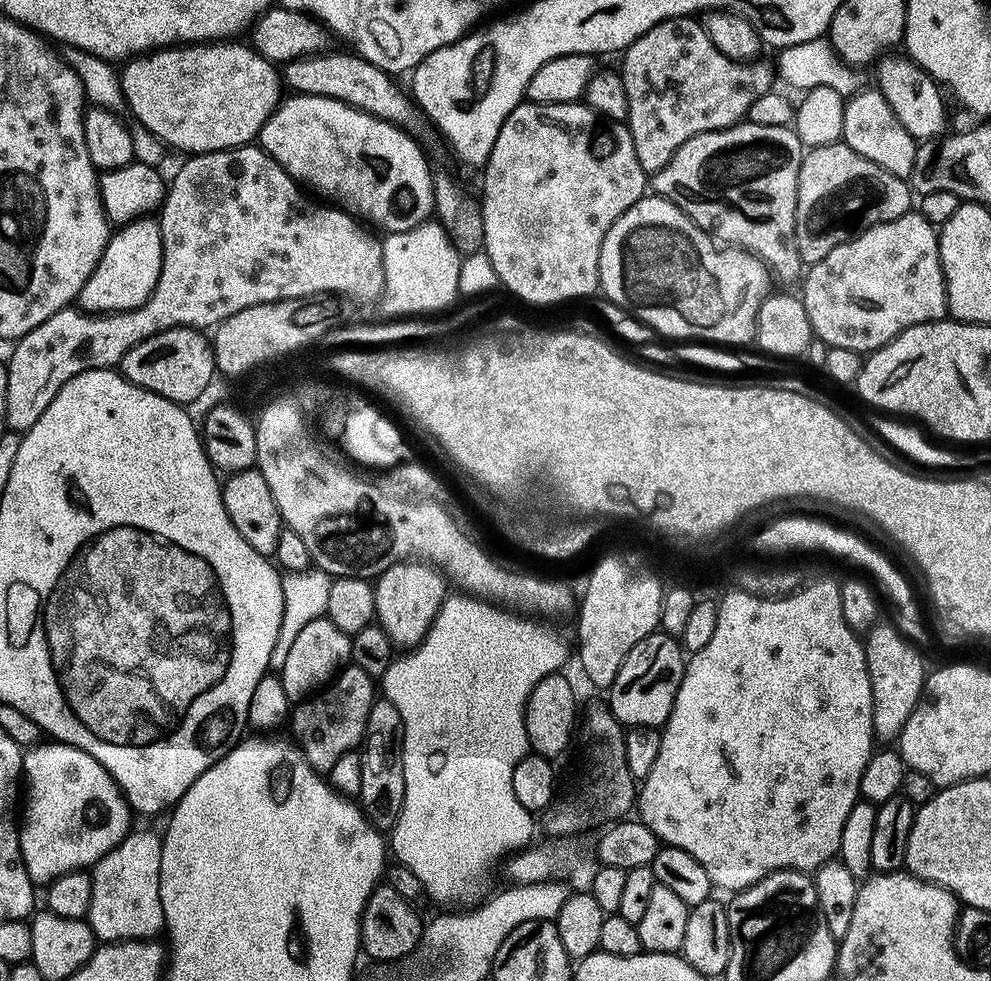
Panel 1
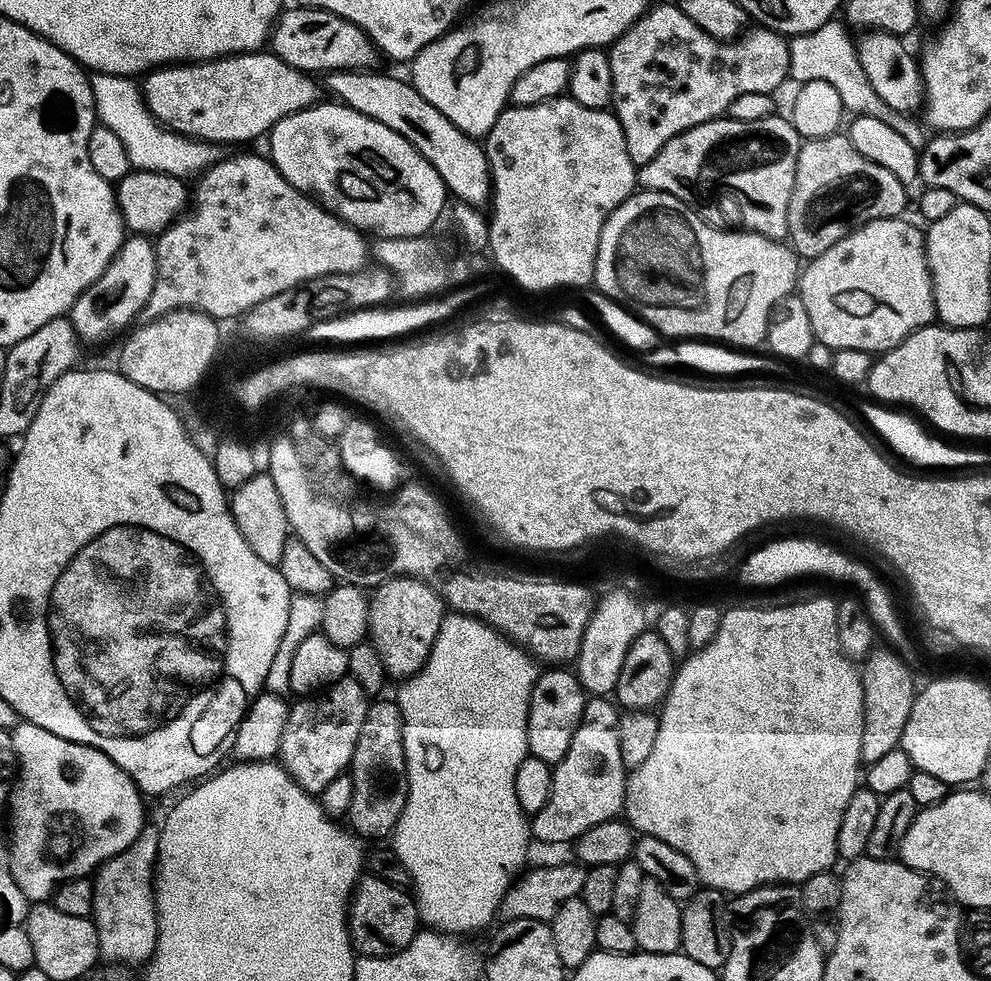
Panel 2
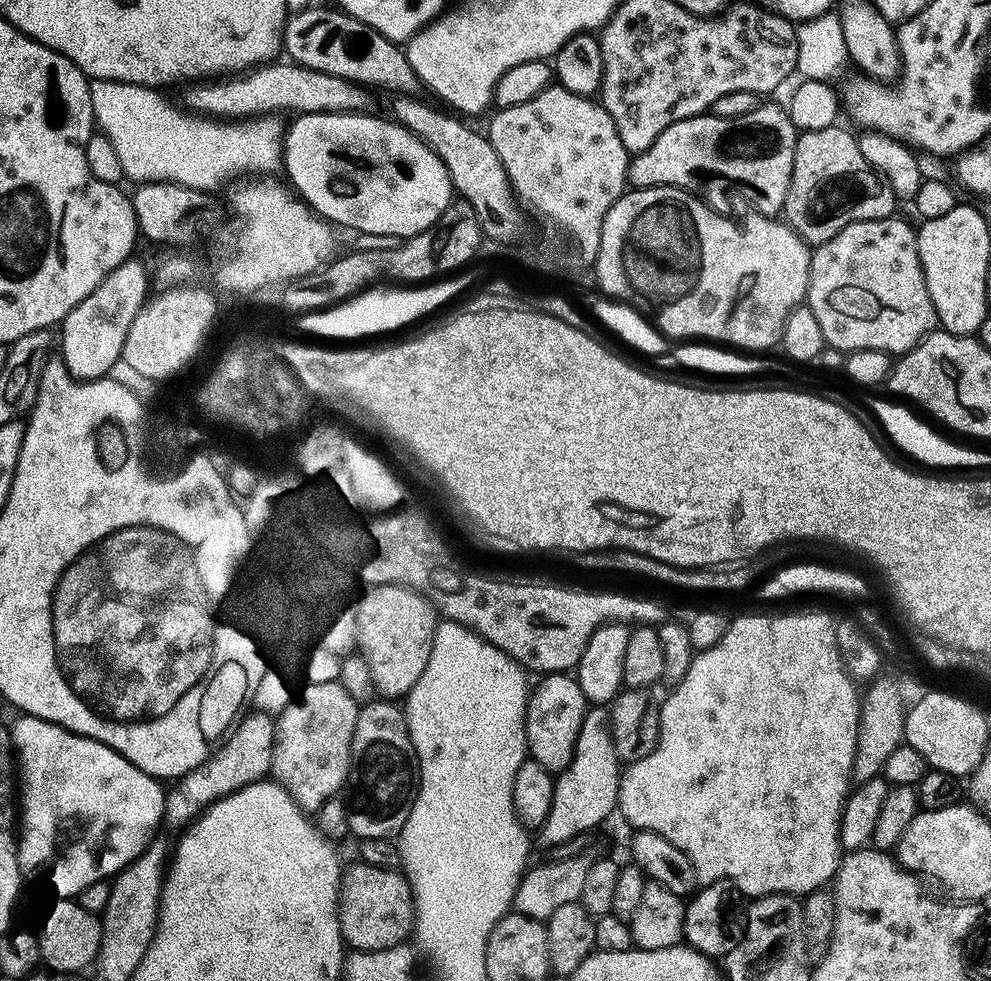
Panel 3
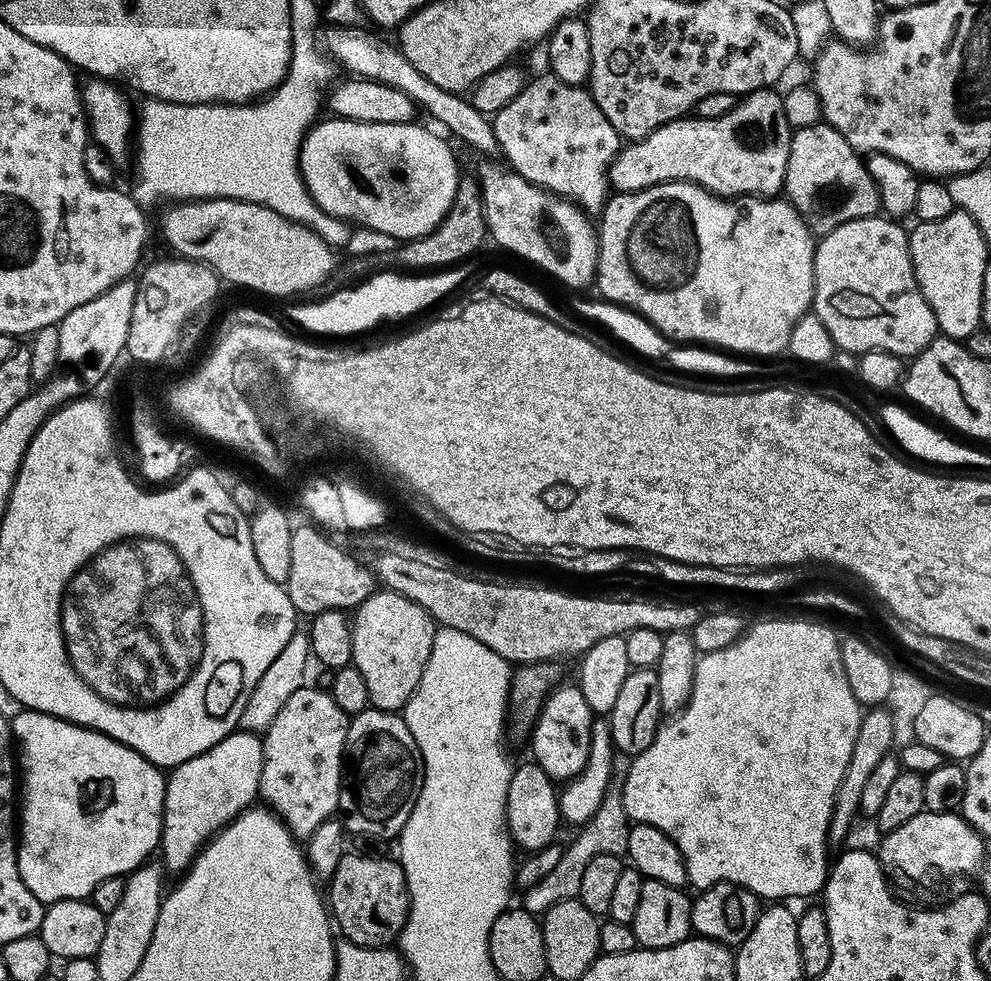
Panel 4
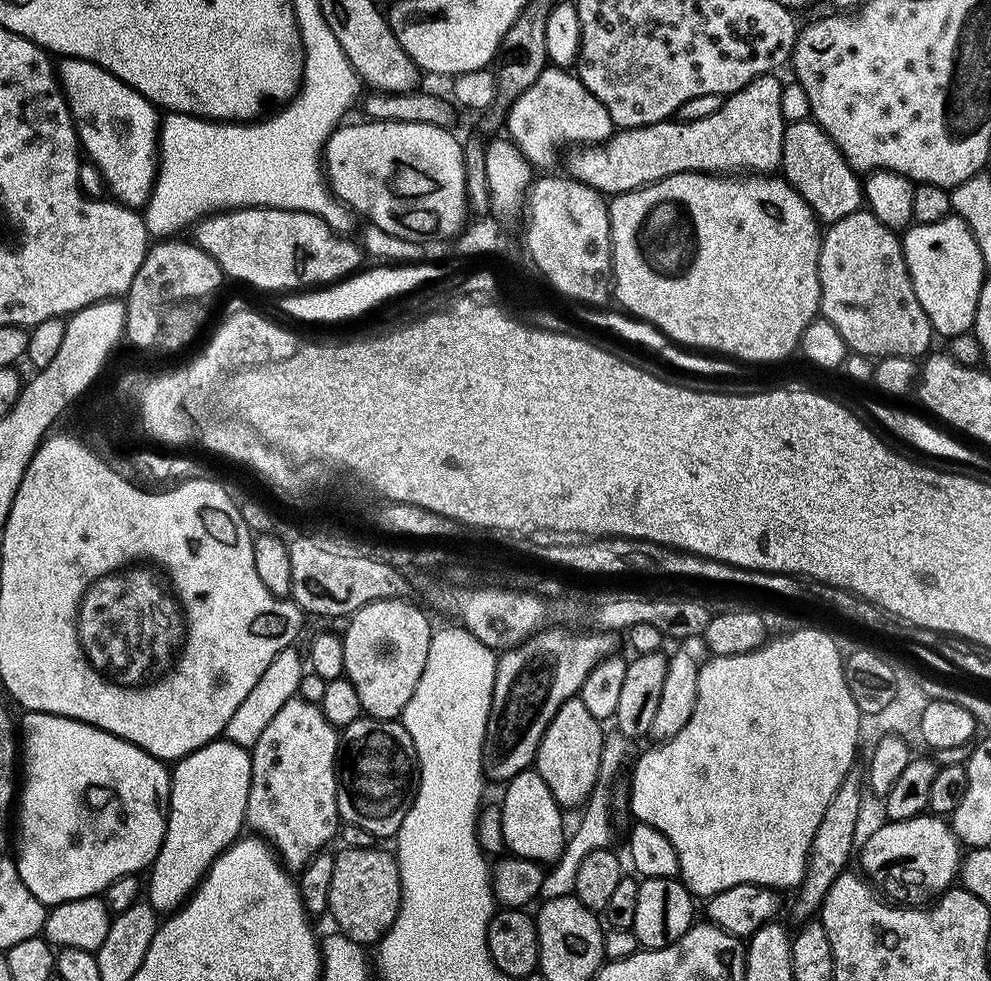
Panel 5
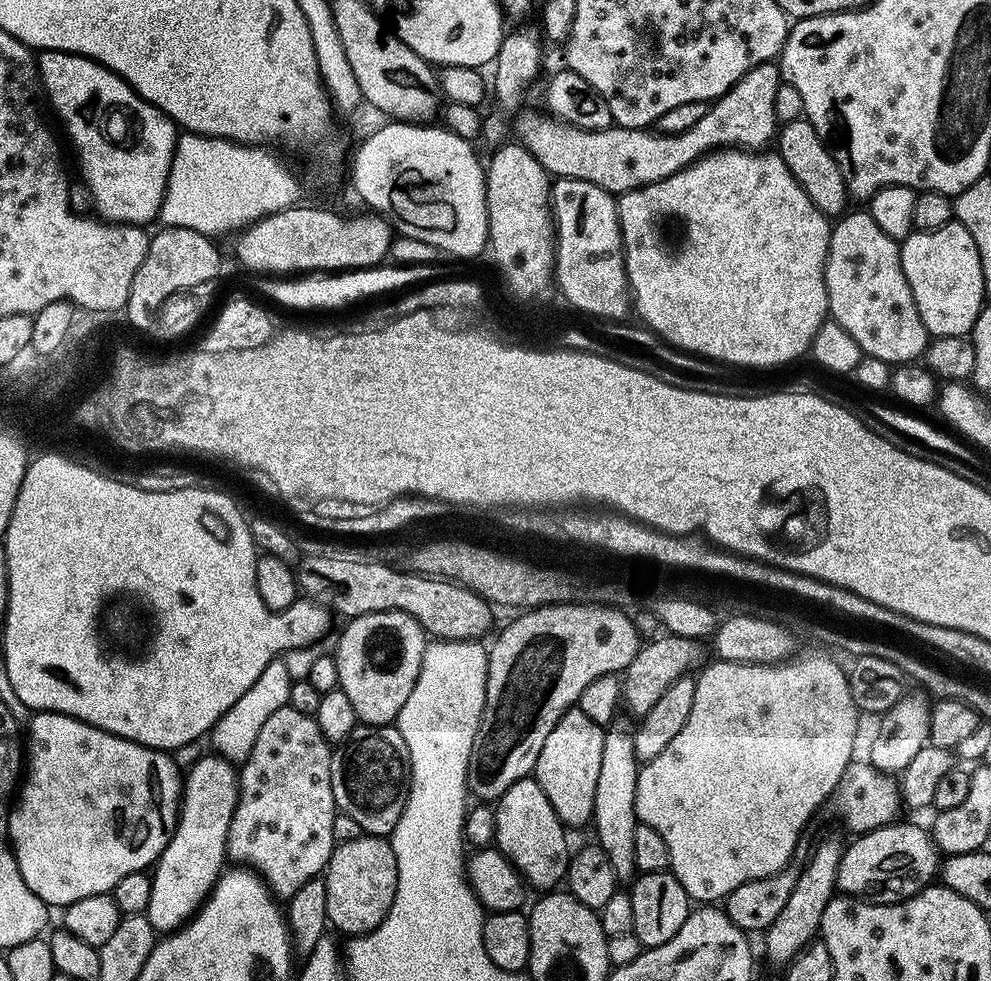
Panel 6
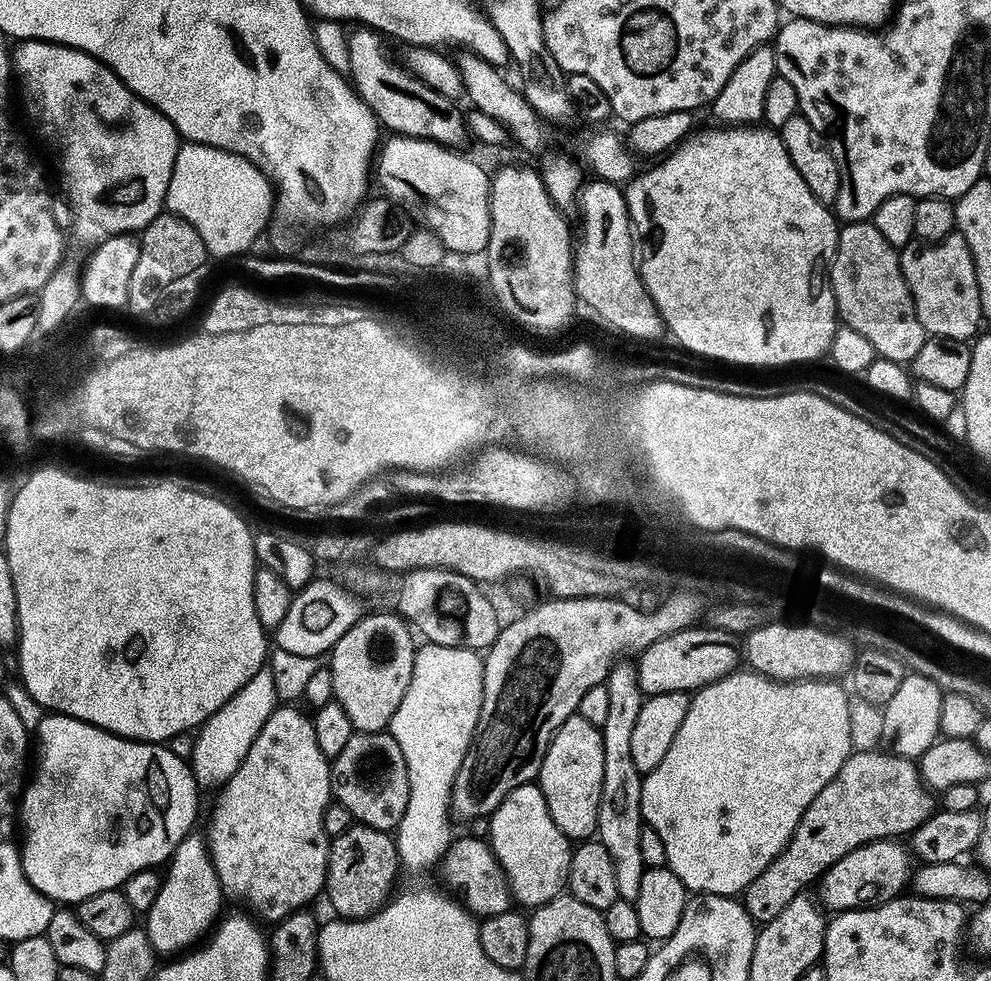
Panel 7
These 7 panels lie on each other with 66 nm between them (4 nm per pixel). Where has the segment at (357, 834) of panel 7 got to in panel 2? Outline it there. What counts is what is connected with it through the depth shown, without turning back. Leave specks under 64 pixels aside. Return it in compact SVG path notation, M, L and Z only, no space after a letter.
M373 874L365 875L356 885L350 901L348 931L352 938L352 947L360 956L389 956L400 952L408 947L408 943L421 928L417 901L403 887Z

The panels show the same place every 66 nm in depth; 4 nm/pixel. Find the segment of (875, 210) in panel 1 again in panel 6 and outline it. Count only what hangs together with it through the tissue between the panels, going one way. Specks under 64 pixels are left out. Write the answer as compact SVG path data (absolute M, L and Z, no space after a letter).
M806 118L781 125L776 135L776 150L786 162L787 168L794 174L795 180L806 190L810 202L814 202L814 206L818 206L820 212L829 218L836 218L845 211L844 203L849 203L850 197L844 175L836 162L835 155Z

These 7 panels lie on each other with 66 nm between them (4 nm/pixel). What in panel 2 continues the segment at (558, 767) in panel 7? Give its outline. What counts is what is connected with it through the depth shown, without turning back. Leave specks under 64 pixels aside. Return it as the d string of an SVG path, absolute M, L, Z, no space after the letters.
M552 666L547 669L549 672L541 671L536 677L528 703L528 751L553 766L564 759L570 750L586 701L585 690L577 680L575 671L568 669L567 672L566 669L564 666Z

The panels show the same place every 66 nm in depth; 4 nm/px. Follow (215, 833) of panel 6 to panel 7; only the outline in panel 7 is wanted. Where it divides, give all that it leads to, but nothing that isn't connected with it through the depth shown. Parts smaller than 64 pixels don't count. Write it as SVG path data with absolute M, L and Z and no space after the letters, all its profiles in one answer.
M188 835L176 847L176 853L167 865L168 873L166 871L163 873L157 898L146 913L146 919L148 919L146 931L152 943L152 950L157 954L163 954L163 952L180 954L199 945L213 931L221 915L222 893L218 874L212 865L212 855L208 853L205 837L196 835Z

